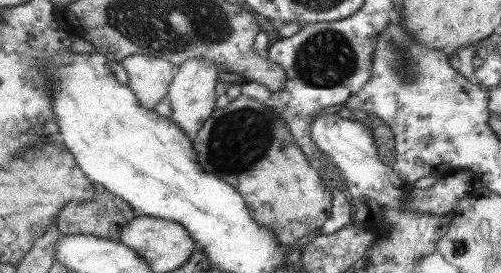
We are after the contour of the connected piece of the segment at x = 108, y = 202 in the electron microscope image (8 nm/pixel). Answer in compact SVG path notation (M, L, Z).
M92 182L92 184L95 188L93 201L71 201L56 216L55 222L59 234L65 236L73 236L73 234L95 235L105 237L107 240L119 241L121 230L136 218L134 209L127 201L103 188L103 185L95 182Z

